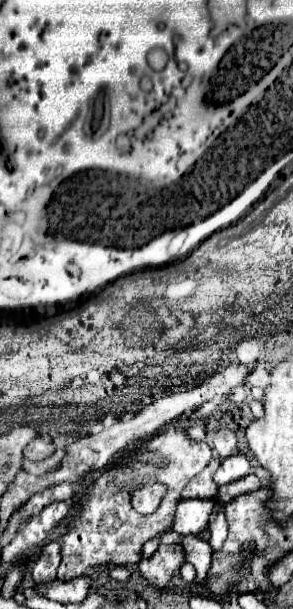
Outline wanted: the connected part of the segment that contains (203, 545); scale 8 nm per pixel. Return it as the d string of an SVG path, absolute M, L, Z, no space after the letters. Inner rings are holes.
M185 537L183 541L183 551L185 551L185 561L191 563L197 569L197 583L205 581L207 571L211 567L211 545L207 541L199 541L195 537Z

